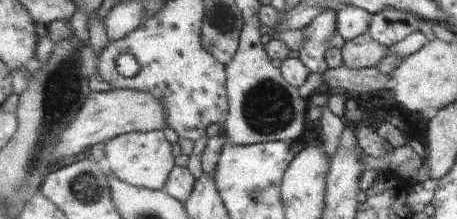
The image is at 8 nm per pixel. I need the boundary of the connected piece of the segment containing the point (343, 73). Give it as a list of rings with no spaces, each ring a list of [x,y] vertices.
[[[342,66],[330,68],[321,74],[324,87],[344,89],[345,93],[373,94],[390,88],[391,85],[389,75],[384,75],[375,67],[353,70]]]

